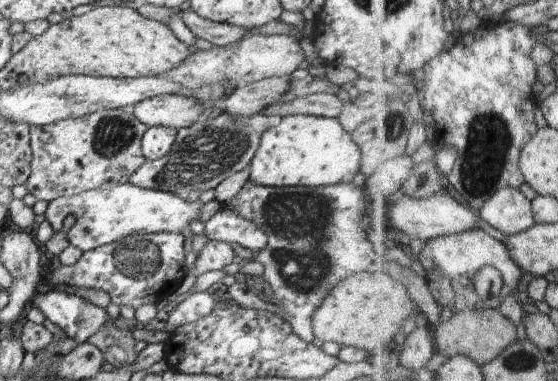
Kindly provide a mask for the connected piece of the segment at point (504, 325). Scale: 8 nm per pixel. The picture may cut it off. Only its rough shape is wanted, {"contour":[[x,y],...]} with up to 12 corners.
{"contour":[[500,309],[458,311],[437,327],[438,352],[485,365],[518,341]]}

